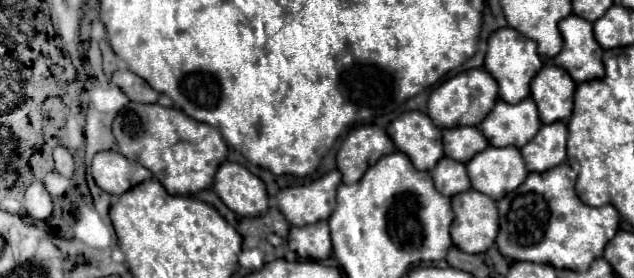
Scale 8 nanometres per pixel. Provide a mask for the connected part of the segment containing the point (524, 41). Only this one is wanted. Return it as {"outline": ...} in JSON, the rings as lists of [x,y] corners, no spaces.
{"outline":[[[500,28],[488,40],[488,52],[484,60],[484,68],[498,82],[498,96],[508,104],[518,104],[520,100],[530,96],[530,80],[544,66],[544,60],[536,52],[536,42],[516,32],[514,28]]]}

